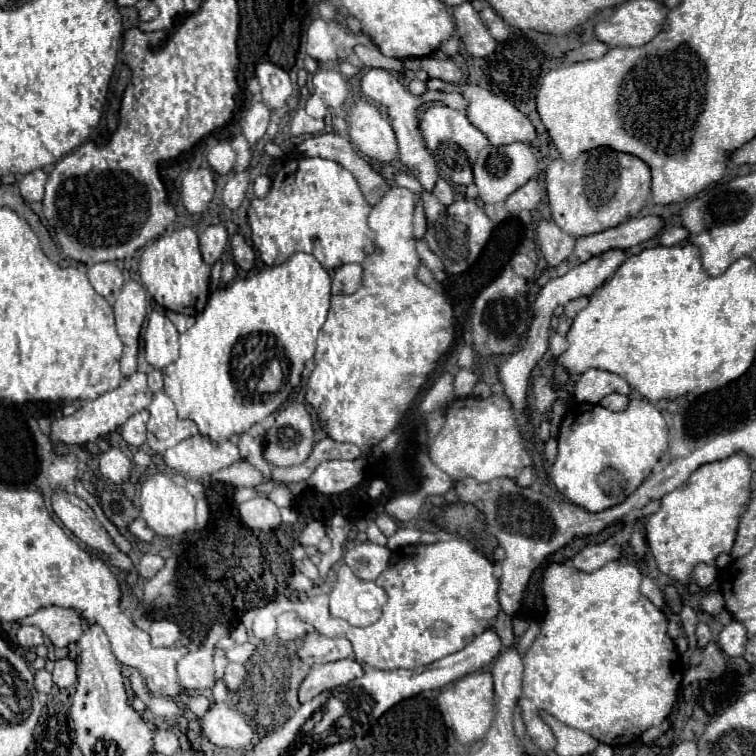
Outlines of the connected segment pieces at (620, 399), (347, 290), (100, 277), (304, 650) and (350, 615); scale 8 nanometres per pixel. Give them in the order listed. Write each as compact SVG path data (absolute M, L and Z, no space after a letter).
M610 394L610 396L606 396L606 398L600 400L600 406L610 408L612 412L622 412L622 410L628 408L628 402L630 402L628 396L622 396L622 394Z
M360 264L340 266L332 278L332 294L354 294L362 286L362 272Z
M100 262L88 268L88 280L94 286L94 290L106 298L110 294L116 296L124 284L124 276L114 262Z
M314 630L302 638L298 656L308 666L336 662L352 656L352 644L346 638L328 638Z
M342 564L336 574L336 586L330 594L330 612L352 626L366 628L380 618L386 592L374 582L364 582Z

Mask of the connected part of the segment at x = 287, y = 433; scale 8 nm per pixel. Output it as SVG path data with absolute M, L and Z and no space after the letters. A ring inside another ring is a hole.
M296 402L282 410L266 438L268 446L264 450L264 458L272 466L302 464L314 446L314 426L306 404Z

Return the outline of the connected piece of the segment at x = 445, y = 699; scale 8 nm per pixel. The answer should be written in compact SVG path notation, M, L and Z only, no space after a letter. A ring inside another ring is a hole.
M474 672L440 690L438 710L444 718L444 724L454 732L456 740L462 744L472 744L482 740L492 724L492 718L494 718L492 700L494 700L492 676L488 672Z

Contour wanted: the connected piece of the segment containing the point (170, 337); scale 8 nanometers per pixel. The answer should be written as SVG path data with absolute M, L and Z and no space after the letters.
M152 312L144 334L146 360L154 368L166 368L178 358L178 330L160 312Z

